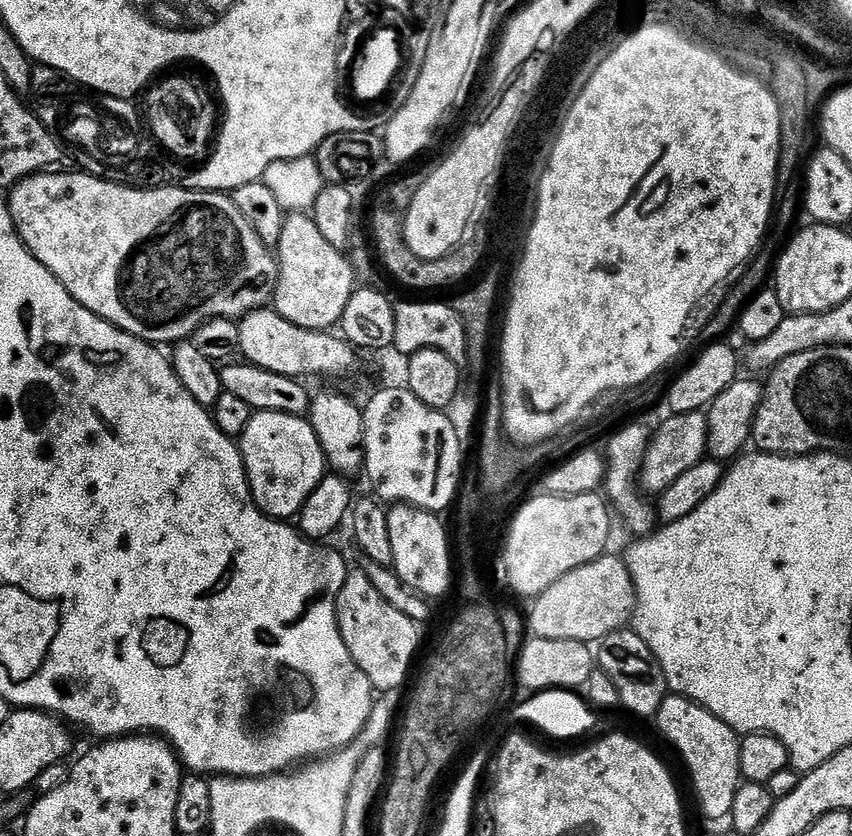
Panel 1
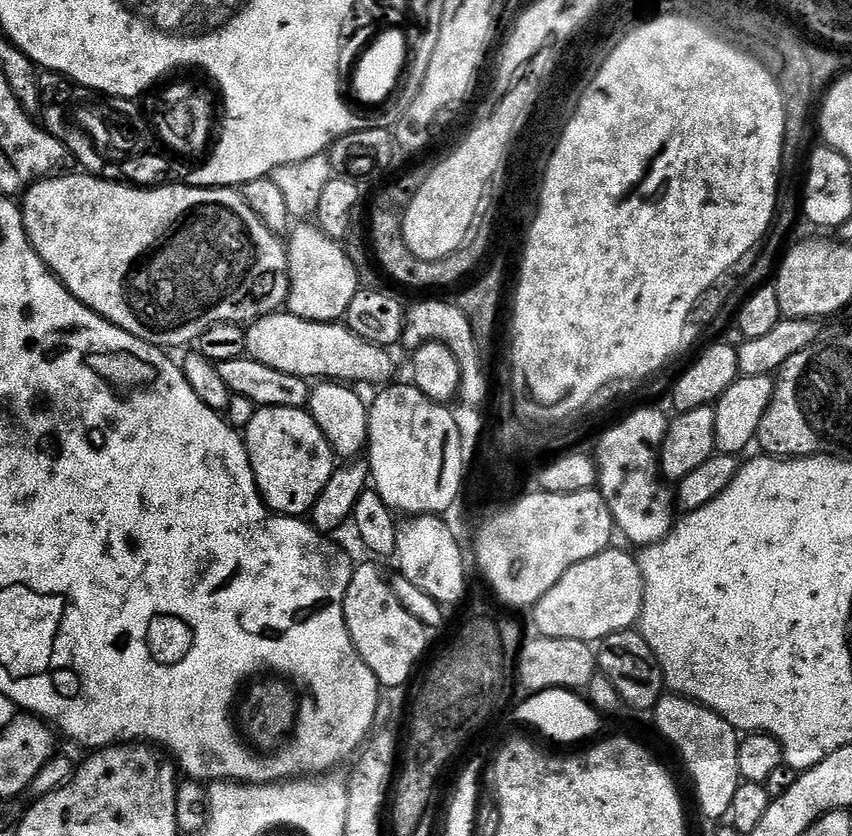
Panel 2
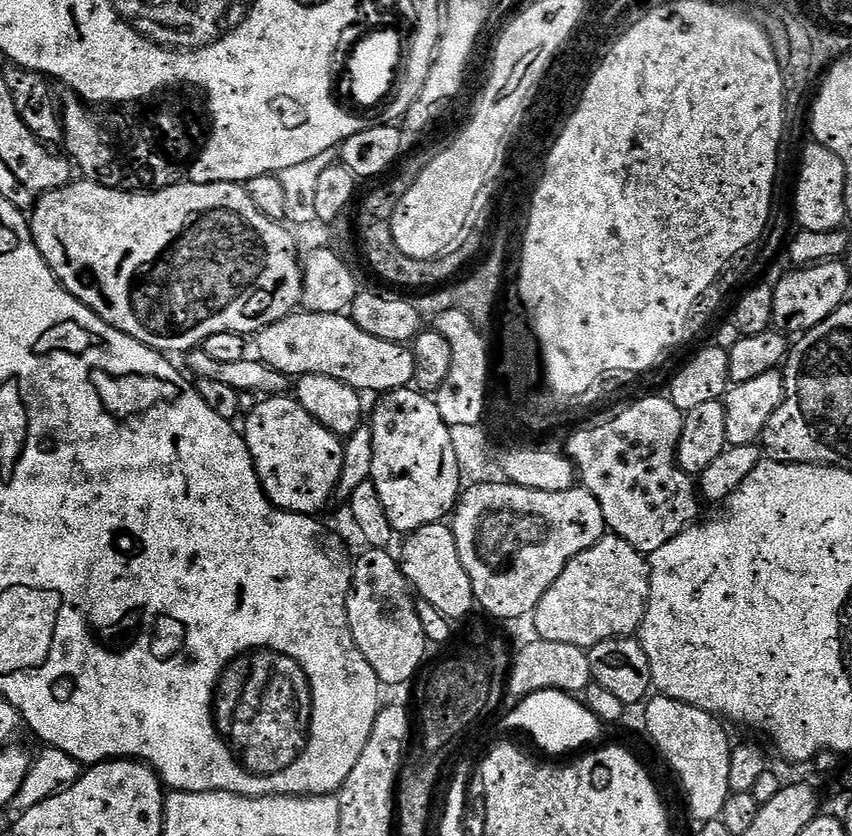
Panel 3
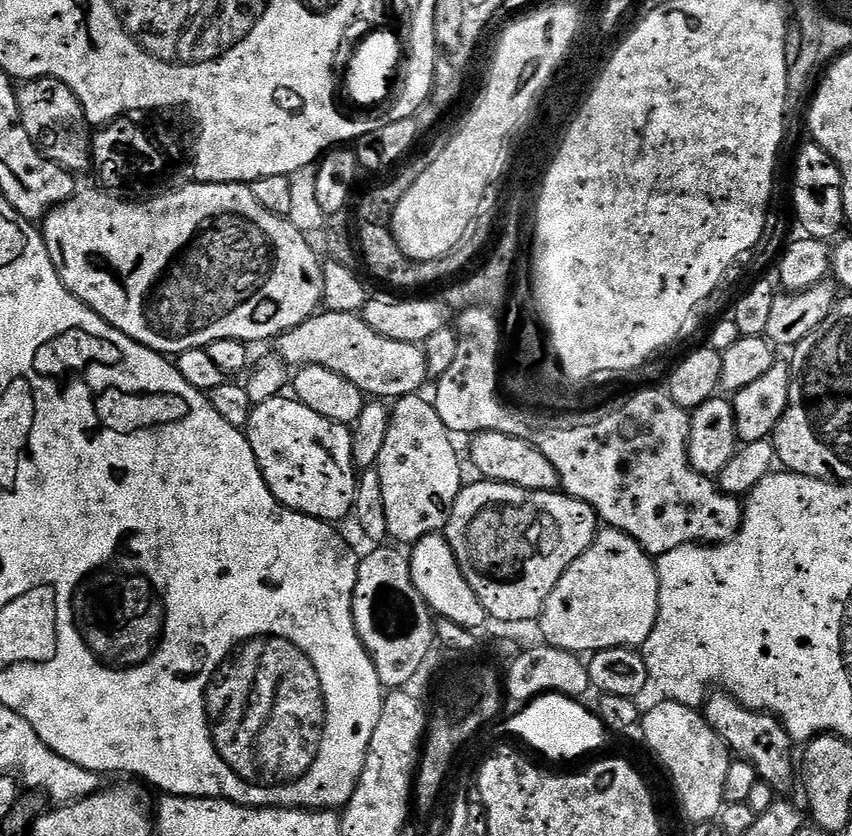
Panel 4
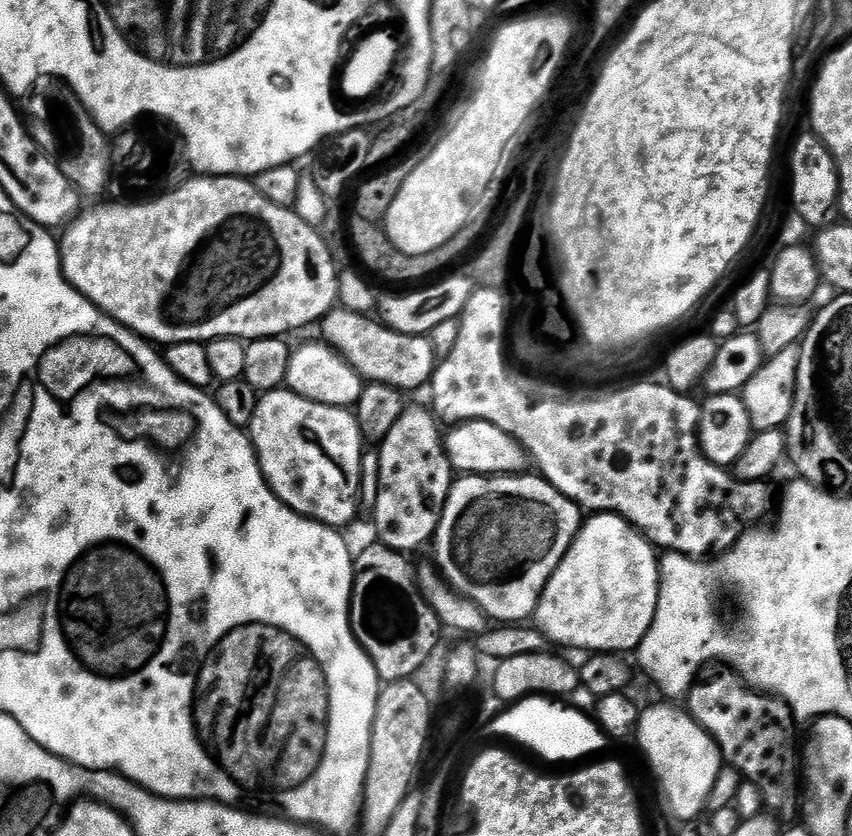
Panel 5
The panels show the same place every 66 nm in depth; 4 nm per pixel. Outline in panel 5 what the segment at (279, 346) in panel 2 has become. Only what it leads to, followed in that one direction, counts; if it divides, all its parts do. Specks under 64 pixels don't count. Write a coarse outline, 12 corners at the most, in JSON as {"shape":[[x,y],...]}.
{"shape":[[340,306],[319,325],[368,384],[409,394],[433,379],[428,336]]}

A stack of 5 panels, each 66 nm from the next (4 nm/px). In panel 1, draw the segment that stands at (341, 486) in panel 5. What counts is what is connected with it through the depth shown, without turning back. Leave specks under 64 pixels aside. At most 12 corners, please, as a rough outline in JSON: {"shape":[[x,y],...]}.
{"shape":[[256,412],[238,437],[250,498],[285,522],[326,475],[311,419]]}

